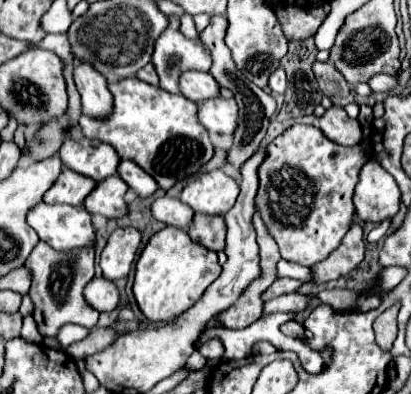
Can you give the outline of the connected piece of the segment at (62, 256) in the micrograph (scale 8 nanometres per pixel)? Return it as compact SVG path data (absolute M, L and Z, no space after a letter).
M39 241L37 247L27 257L25 265L33 271L33 283L29 289L29 295L35 303L33 317L37 321L39 333L45 337L55 337L59 327L65 323L77 323L87 329L91 329L97 323L99 311L95 311L85 299L83 289L95 275L95 263L93 263L93 249L83 251L55 251L47 243Z

